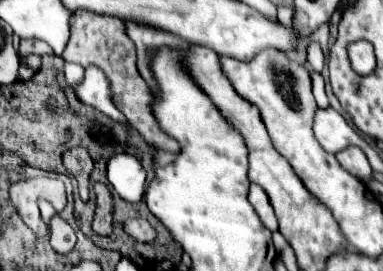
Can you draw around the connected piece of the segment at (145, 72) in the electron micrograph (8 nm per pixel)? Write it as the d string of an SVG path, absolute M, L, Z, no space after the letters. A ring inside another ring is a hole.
M126 21L126 25L128 25L128 35L132 37L132 41L136 43L136 49L138 49L138 71L146 79L150 89L156 91L156 83L148 69L148 49L160 47L160 45L188 45L188 43L180 41L176 35L170 35L170 33L164 33L158 29L142 27L142 25L128 23L128 21Z

